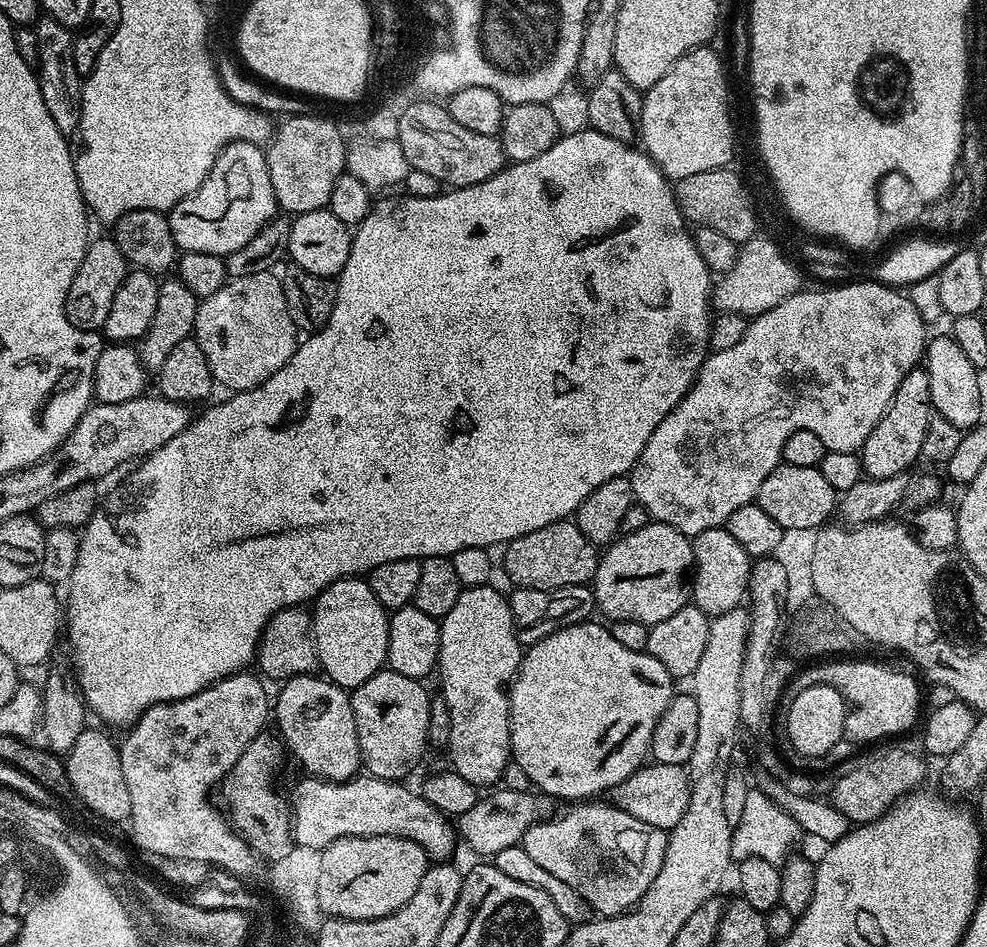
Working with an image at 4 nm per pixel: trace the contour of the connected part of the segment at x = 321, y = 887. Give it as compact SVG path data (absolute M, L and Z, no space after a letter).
M347 836L333 840L319 853L321 874L317 884L318 902L323 915L337 920L377 920L397 912L418 890L428 872L428 855L418 842L397 836Z

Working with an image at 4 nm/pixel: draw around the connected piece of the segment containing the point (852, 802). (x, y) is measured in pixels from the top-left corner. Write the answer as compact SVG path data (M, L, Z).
M884 748L834 780L830 803L853 825L869 824L890 811L897 800L917 791L923 780L924 764L914 753L904 748Z

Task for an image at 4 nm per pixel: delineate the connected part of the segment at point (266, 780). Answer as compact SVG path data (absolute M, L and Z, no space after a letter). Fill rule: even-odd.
M258 735L254 742L250 742L250 746L246 746L242 758L238 758L236 765L224 777L222 789L223 807L235 832L248 843L261 861L275 862L293 851L294 841L289 801L285 797L283 800L272 785L284 756L286 760L286 752L275 735L268 735Z

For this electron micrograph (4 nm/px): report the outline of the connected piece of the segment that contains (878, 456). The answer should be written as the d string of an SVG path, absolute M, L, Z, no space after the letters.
M917 366L904 373L902 382L878 426L866 438L862 449L865 477L881 480L887 476L907 473L915 460L921 459L922 438L926 438L928 419L934 415L930 398L930 378L923 367Z

